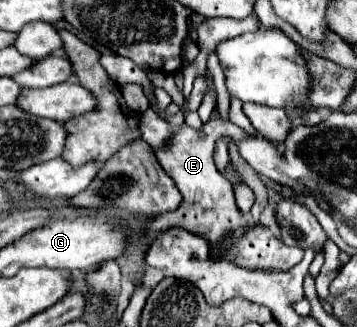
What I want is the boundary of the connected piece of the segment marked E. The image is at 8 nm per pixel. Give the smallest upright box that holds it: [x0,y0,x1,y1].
[143,115,250,247]

